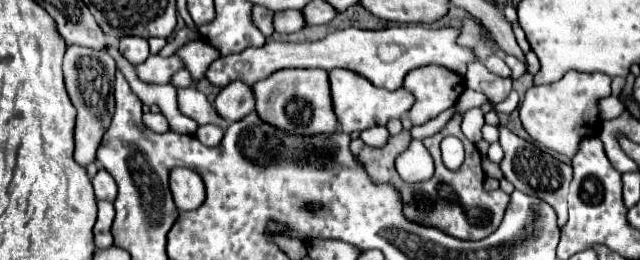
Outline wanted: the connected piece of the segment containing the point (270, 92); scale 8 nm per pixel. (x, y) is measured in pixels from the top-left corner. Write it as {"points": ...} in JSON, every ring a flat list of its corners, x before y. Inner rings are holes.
{"points":[[281,69,269,75,265,81,253,85,255,111,261,121,281,129,285,133,297,135,329,135,337,131,337,115,333,111,331,87,327,71,323,69],[287,105,295,105,295,117,289,115]]}

